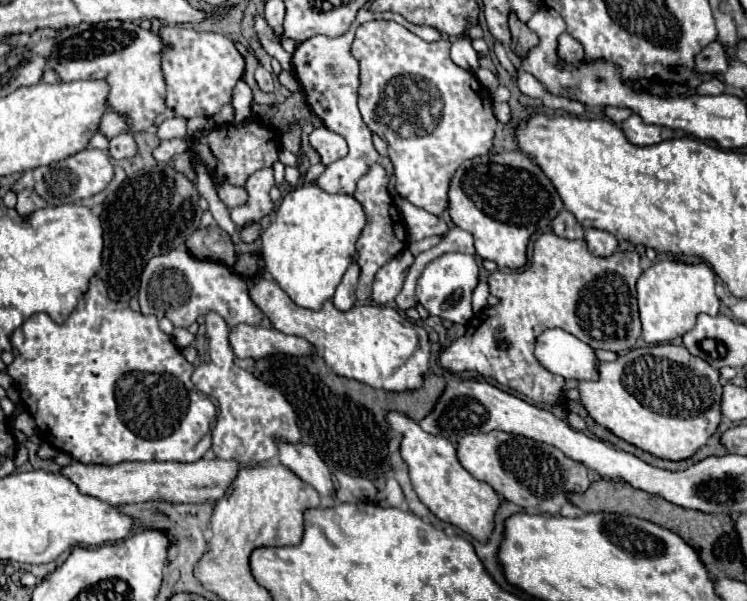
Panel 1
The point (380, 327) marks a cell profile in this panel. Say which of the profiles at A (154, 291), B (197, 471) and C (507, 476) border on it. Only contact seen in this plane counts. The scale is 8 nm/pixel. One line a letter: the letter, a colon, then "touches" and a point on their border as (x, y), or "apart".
A: touches (254, 301)
B: apart
C: apart

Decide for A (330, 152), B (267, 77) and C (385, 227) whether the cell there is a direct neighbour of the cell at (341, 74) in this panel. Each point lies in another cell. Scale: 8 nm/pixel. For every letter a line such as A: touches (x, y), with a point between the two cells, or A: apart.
A: touches (343, 138)
B: apart
C: touches (367, 171)

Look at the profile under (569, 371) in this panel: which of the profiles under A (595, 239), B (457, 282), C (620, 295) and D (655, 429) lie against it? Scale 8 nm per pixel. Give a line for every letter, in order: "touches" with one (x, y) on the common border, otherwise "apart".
A: apart
B: apart
C: touches (564, 331)
D: touches (595, 379)

